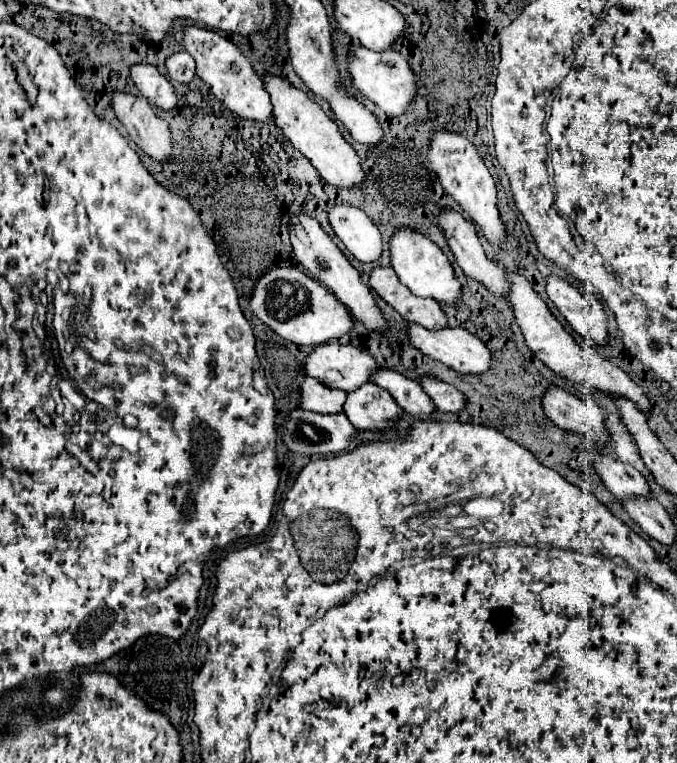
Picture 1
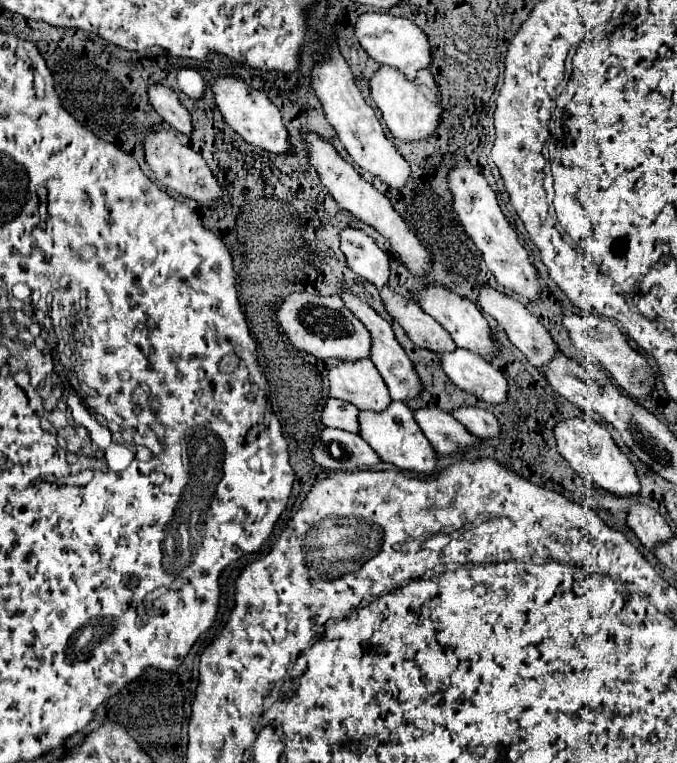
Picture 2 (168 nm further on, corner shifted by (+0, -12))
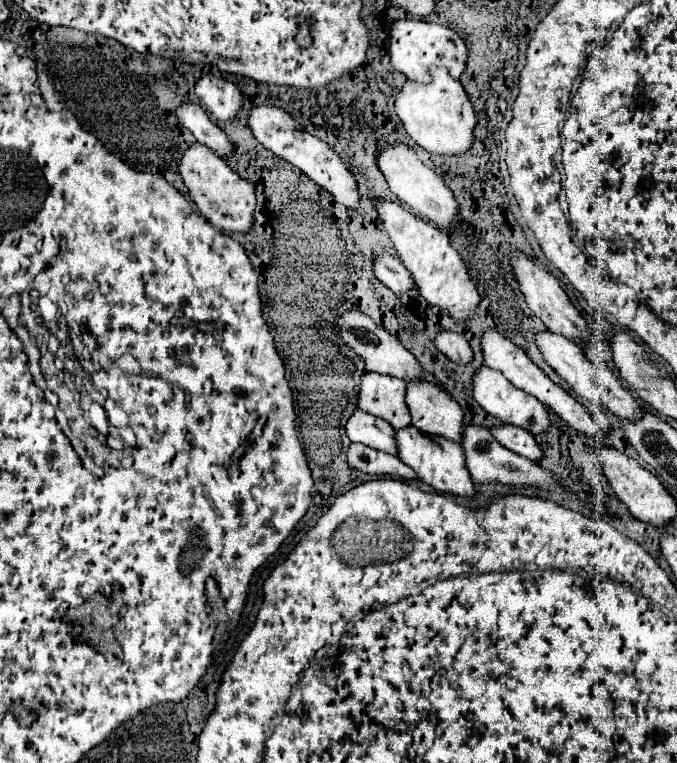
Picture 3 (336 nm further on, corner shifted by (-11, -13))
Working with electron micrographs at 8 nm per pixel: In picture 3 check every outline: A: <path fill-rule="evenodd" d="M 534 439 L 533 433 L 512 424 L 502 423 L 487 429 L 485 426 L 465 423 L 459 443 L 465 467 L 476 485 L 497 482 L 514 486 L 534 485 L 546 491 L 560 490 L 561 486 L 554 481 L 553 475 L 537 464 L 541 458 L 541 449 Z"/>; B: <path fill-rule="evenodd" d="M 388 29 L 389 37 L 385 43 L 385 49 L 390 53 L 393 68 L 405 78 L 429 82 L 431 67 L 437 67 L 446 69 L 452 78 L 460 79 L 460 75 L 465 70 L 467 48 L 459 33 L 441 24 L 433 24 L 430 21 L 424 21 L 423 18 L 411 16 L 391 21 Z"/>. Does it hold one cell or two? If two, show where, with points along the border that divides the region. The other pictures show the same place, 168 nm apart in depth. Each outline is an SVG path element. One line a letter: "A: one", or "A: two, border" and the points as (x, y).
A: two, border (489, 429), (489, 432), (505, 447), (537, 462)
B: one

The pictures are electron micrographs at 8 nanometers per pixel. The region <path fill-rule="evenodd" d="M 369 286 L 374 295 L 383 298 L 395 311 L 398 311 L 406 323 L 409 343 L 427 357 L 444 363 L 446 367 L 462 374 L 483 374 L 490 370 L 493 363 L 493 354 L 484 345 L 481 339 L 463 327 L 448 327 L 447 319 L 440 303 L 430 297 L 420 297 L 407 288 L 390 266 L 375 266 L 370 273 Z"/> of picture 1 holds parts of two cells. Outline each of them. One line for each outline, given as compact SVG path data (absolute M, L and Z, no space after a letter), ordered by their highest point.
M375 266L370 273L369 286L374 295L383 298L407 322L417 323L425 329L443 329L447 319L440 303L430 297L420 297L407 288L390 266Z
M407 322L407 338L409 343L427 357L444 363L446 367L462 374L483 374L490 370L493 363L493 354L484 345L481 339L463 327L444 327L443 329L425 329L417 323Z

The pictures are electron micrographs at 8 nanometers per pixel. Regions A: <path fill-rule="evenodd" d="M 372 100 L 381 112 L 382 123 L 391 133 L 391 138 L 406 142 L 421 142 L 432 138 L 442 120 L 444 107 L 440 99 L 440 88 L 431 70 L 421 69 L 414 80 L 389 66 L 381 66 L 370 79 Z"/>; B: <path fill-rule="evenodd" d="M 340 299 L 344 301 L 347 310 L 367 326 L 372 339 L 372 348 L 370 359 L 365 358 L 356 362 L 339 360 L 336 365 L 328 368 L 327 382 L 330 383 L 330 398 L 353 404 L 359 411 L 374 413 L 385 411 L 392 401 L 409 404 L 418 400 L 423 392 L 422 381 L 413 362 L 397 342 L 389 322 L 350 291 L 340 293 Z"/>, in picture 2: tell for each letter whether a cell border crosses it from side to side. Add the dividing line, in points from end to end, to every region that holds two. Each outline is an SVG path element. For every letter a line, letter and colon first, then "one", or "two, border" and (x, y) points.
A: one
B: two, border (370, 358), (384, 381), (389, 397), (392, 400)

